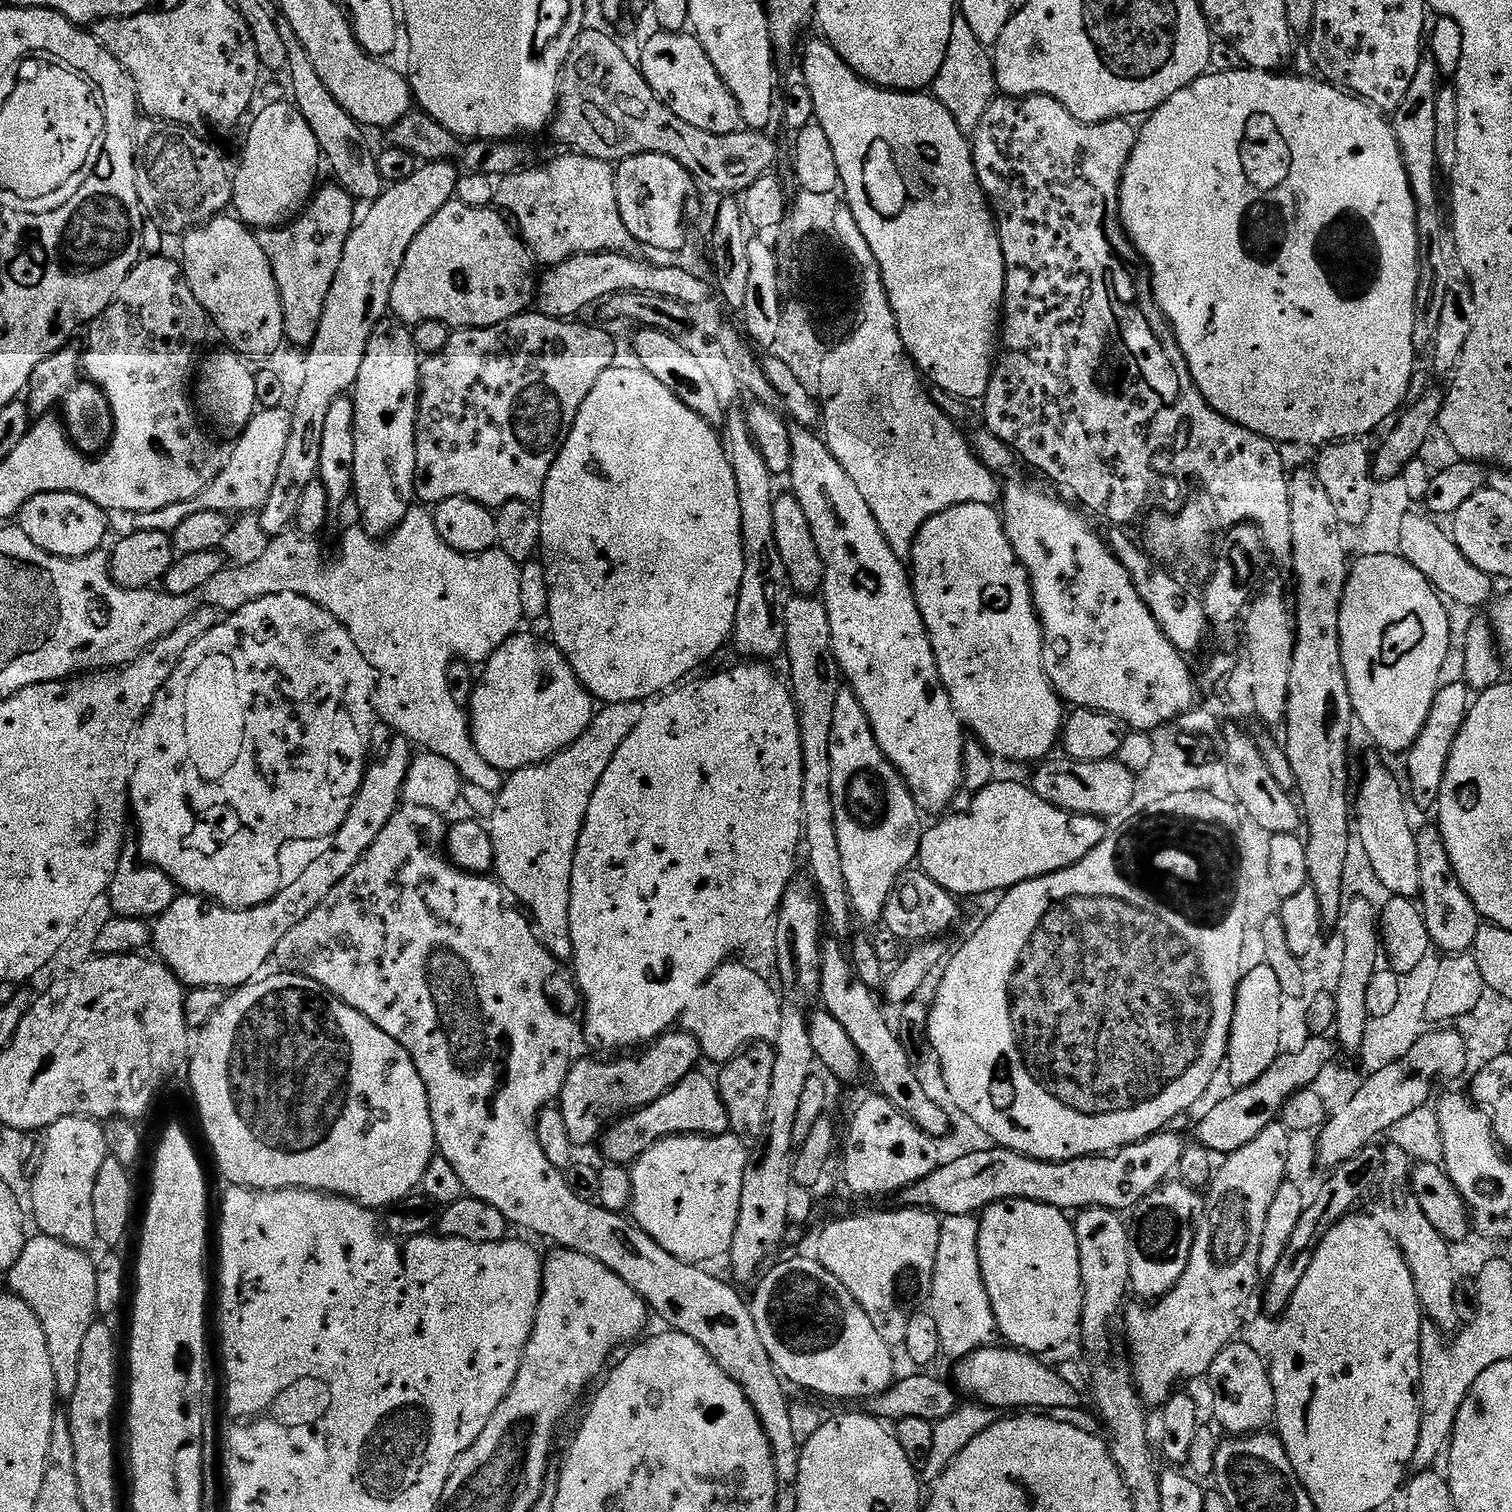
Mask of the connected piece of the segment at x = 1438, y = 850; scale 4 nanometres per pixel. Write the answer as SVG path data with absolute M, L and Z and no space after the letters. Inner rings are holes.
M1439 827L1420 828L1416 833L1418 846L1418 870L1420 871L1420 895L1418 903L1424 913L1426 930L1430 934L1433 945L1444 954L1468 954L1472 952L1472 943L1478 938L1478 930L1482 923L1480 911L1470 902L1466 890L1462 890L1462 882L1458 882L1458 874L1454 874L1454 866L1450 862L1450 854L1446 854L1446 842L1442 838Z

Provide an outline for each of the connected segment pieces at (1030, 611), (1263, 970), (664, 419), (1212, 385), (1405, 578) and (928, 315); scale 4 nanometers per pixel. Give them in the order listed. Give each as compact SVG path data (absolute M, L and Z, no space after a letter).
M959 504L942 510L942 514L934 514L924 523L922 530L918 530L918 538L914 542L910 557L910 575L912 589L918 602L918 610L922 614L922 622L928 631L930 646L934 650L938 674L942 678L944 688L950 694L954 710L960 715L961 724L992 753L993 757L999 758L1001 761L1004 759L1040 762L1051 757L1053 755L1052 747L1055 744L1057 747L1062 736L1066 708L1061 697L1056 695L1056 689L1044 675L1042 663L1044 632L1040 628L1040 618L1036 614L1036 607L1032 601L1032 583L1028 580L1027 570L1022 567L1020 559L1014 554L1014 546L1010 546L1010 538L1006 538L1001 513L991 504Z
M1257 962L1252 969L1241 975L1240 985L1236 991L1234 1002L1234 1022L1228 1043L1228 1059L1226 1076L1233 1089L1250 1086L1250 1082L1258 1082L1266 1070L1277 1060L1282 1051L1280 1045L1280 1015L1284 1012L1286 998L1282 994L1282 986L1278 986L1278 977L1270 966Z
M613 366L605 370L598 378L598 382L594 382L594 390L590 390L590 394L586 394L586 402L582 402L582 406L578 410L574 426L568 437L564 439L564 445L560 448L558 458L546 478L544 494L538 501L541 522L539 551L542 554L544 552L542 563L545 572L548 574L548 589L550 590L550 602L548 603L546 617L547 623L552 623L550 640L551 643L556 645L556 649L568 659L569 666L574 670L576 677L584 683L584 688L588 693L604 704L631 704L647 701L647 696L656 696L659 692L674 687L683 676L690 675L699 664L706 663L724 643L727 645L732 635L732 627L736 625L736 611L738 610L738 598L740 597L742 574L744 573L744 539L742 538L742 510L738 510L738 482L734 482L734 470L730 470L730 462L724 453L724 442L721 433L713 425L707 424L701 416L694 414L694 410L690 410L690 406L686 406L681 402L666 386L662 386L662 382L658 382L658 378L654 378L654 374L650 374L646 369L639 366L633 366L633 368L620 367Z
M1245 66L1245 67L1242 67L1242 68L1239 68L1239 70L1238 70L1238 71L1236 71L1236 72L1212 72L1212 73L1211 73L1211 74L1205 74L1205 75L1203 75L1203 76L1199 76L1199 77L1198 77L1198 79L1196 79L1196 80L1195 80L1195 81L1194 81L1194 82L1190 82L1190 86L1186 86L1186 87L1185 87L1185 88L1183 88L1183 89L1182 89L1182 90L1178 90L1178 94L1174 94L1174 98L1170 98L1170 99L1169 99L1169 100L1167 100L1167 101L1166 101L1166 102L1165 102L1165 104L1163 104L1163 105L1162 105L1162 106L1158 106L1158 107L1157 107L1157 108L1156 108L1156 109L1155 109L1155 110L1154 110L1154 111L1153 111L1153 112L1152 112L1152 113L1150 113L1150 115L1149 115L1149 116L1148 116L1148 117L1147 117L1147 119L1145 119L1145 120L1144 120L1144 121L1143 121L1143 123L1144 123L1144 122L1145 122L1145 124L1144 124L1144 125L1142 125L1142 126L1141 126L1141 125L1139 125L1139 128L1138 128L1138 135L1137 135L1137 138L1136 138L1136 145L1135 145L1135 146L1134 146L1134 147L1133 147L1133 148L1132 148L1132 153L1131 153L1131 154L1130 154L1130 158L1129 158L1129 159L1128 159L1128 164L1127 164L1127 166L1126 166L1126 167L1125 167L1125 168L1124 168L1124 177L1123 177L1123 178L1122 178L1122 182L1121 182L1121 183L1120 183L1120 221L1122 221L1122 223L1124 223L1124 230L1125 230L1125 232L1127 232L1127 233L1128 233L1128 239L1129 239L1129 240L1131 240L1131 241L1132 241L1132 243L1133 243L1133 245L1134 245L1134 247L1135 247L1135 249L1136 249L1136 251L1137 251L1137 252L1139 252L1139 253L1140 253L1140 255L1141 255L1141 257L1142 257L1142 260L1143 260L1143 263L1144 263L1144 264L1145 264L1145 265L1146 265L1146 268L1147 268L1147 271L1148 271L1148 272L1149 272L1149 273L1150 273L1150 279L1151 279L1151 281L1152 281L1152 291L1153 291L1153 293L1154 293L1154 295L1155 295L1155 297L1156 297L1156 304L1157 304L1157 305L1158 305L1158 306L1159 306L1159 307L1160 307L1160 311L1161 311L1161 312L1163 312L1163 313L1164 313L1164 319L1165 319L1165 320L1167 320L1167 321L1168 321L1168 323L1169 323L1169 324L1171 324L1171 326L1172 326L1172 332L1173 332L1173 334L1174 334L1174 335L1176 335L1176 341L1178 341L1178 343L1179 343L1179 344L1180 344L1180 349L1181 349L1181 350L1182 350L1182 354L1183 354L1183 355L1184 355L1184 357L1185 357L1185 358L1186 358L1186 362L1187 362L1187 363L1188 363L1188 369L1189 369L1189 370L1190 370L1190 374L1191 374L1191 375L1192 375L1192 380L1193 380L1193 381L1194 381L1194 382L1195 382L1195 383L1196 383L1196 385L1197 385L1197 386L1198 386L1198 390L1199 390L1199 391L1200 391L1200 393L1202 393L1202 394L1203 394L1203 395L1204 395L1204 397L1205 397L1205 398L1206 398L1206 402L1207 402L1207 403L1208 403L1208 404L1209 404L1209 406L1210 406L1210 407L1211 407L1211 408L1212 408L1212 409L1213 409L1213 410L1215 410L1215 412L1220 412L1220 413L1221 413L1221 414L1223 414L1223 416L1224 416L1224 417L1226 417L1226 419L1227 419L1227 420L1233 420L1233 421L1234 421L1234 422L1235 422L1235 423L1236 423L1236 424L1237 424L1237 425L1238 425L1238 426L1242 426L1242 427L1243 427L1243 428L1245 428L1245 429L1246 429L1246 430L1250 430L1250 431L1251 431L1251 432L1253 432L1253 433L1254 433L1254 434L1258 434L1258 435L1259 435L1259 436L1264 436L1264 437L1266 437L1266 438L1267 438L1267 440L1271 440L1271 441L1273 441L1273 442L1279 442L1279 443L1280 443L1280 444L1311 444L1311 445L1313 445L1313 446L1323 446L1323 445L1326 445L1326 444L1331 444L1331 443L1333 443L1333 442L1335 442L1335 441L1337 441L1337 440L1351 440L1351 439L1353 439L1353 438L1364 438L1364 437L1367 437L1367 435L1366 435L1366 434L1367 434L1367 432L1372 432L1372 431L1374 431L1374 430L1375 430L1375 428L1376 428L1376 427L1378 427L1378 426L1379 426L1379 424L1380 424L1380 423L1382 423L1382 422L1383 422L1383 420L1388 420L1388 419L1390 419L1390 418L1391 418L1391 420L1392 420L1392 419L1393 419L1393 417L1395 417L1395 416L1396 416L1396 415L1397 415L1397 413L1399 413L1399 412L1400 412L1400 411L1401 411L1401 409L1403 409L1403 408L1404 408L1404 407L1405 407L1405 404L1406 404L1406 401L1405 401L1405 402L1404 402L1404 399L1406 399L1406 398L1407 398L1407 396L1408 396L1408 391L1410 391L1410 390L1411 390L1411 388L1412 388L1412 371L1414 371L1414 370L1415 370L1415 368L1416 368L1416 356L1418 356L1418 350L1417 350L1417 349L1416 349L1416 347L1415 347L1415 346L1414 346L1414 298L1415 298L1415 297L1416 297L1416 291L1417 291L1417 290L1418 290L1418 286L1419 286L1419 285L1420 285L1420 243L1419 243L1419 242L1418 242L1418 226L1417 226L1417 225L1416 225L1416 203L1415 203L1415 202L1414 202L1414 194L1413 194L1413 193L1412 193L1412 191L1411 191L1411 190L1410 190L1410 178L1409 178L1409 177L1408 177L1408 175L1407 175L1407 174L1406 174L1406 166L1405 166L1405 165L1404 165L1404 163L1403 163L1403 162L1402 162L1402 150L1401 150L1401 149L1400 149L1400 147L1399 147L1399 146L1398 146L1398 138L1397 138L1397 137L1396 137L1396 135L1395 135L1395 134L1394 134L1394 130L1393 130L1393 129L1392 129L1392 125L1391 125L1391 123L1390 123L1390 120L1389 120L1389 117L1388 117L1388 116L1387 116L1387 115L1385 115L1385 113L1384 113L1384 112L1383 112L1383 111L1381 111L1381 109L1378 109L1378 108L1373 108L1373 107L1372 107L1372 105L1371 105L1371 104L1369 104L1369 103L1367 103L1367 102L1365 102L1365 101L1363 101L1363 100L1361 100L1361 99L1359 99L1359 98L1357 98L1357 97L1355 97L1355 96L1353 96L1353 95L1351 95L1351 94L1349 94L1349 93L1348 93L1348 92L1347 92L1347 91L1345 91L1345 89L1343 89L1343 88L1341 88L1341 87L1339 87L1339 86L1333 86L1333 85L1332 85L1332 84L1331 84L1331 83L1328 83L1328 82L1319 82L1319 83L1320 83L1320 84L1315 84L1315 82L1314 82L1314 81L1312 81L1312 80L1307 80L1307 78L1306 78L1306 77L1304 77L1304 76L1280 76L1280 75L1284 75L1284 74L1277 74L1277 73L1276 73L1276 72L1275 72L1275 71L1270 71L1270 72L1261 72L1261 71L1259 71L1259 70L1253 70L1253 69L1251 69L1251 68L1249 68L1249 67L1247 67L1247 66Z
M1394 553L1374 554L1373 556L1361 556L1351 565L1348 581L1342 594L1340 603L1340 641L1342 642L1342 666L1346 670L1346 682L1352 699L1352 711L1355 719L1368 731L1368 736L1380 748L1388 752L1407 753L1412 743L1422 734L1422 726L1426 724L1426 718L1430 714L1430 706L1434 706L1434 694L1438 694L1444 672L1444 663L1448 660L1448 651L1452 648L1452 620L1448 617L1449 605L1445 603L1439 592L1432 587L1419 570L1414 570L1410 562L1406 562L1403 556Z
M815 38L804 48L804 76L802 83L810 90L815 110L815 123L826 130L826 138L834 149L834 158L838 161L840 184L843 199L854 214L854 222L866 234L866 242L870 242L870 250L874 250L874 258L880 267L880 277L886 286L886 294L890 306L894 310L894 318L898 322L898 334L902 334L902 342L908 351L908 357L920 369L921 377L933 380L944 392L957 396L960 400L983 401L986 390L990 386L993 367L998 359L998 341L1002 336L1002 309L1004 306L1004 255L1000 245L1000 231L996 229L996 218L992 215L992 205L988 203L982 186L978 182L978 174L972 157L972 145L966 133L954 122L954 114L938 102L935 95L924 92L893 92L890 88L879 88L864 80L823 38Z

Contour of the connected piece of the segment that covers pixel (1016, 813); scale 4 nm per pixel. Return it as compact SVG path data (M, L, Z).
M997 778L971 799L968 812L960 812L957 816L948 814L937 819L940 821L920 837L919 871L925 872L934 882L938 882L938 886L957 898L984 896L987 892L1000 894L1027 880L1074 866L1086 858L1090 850L1098 847L1110 831L1109 825L1104 825L1107 823L1101 817L1064 812L1058 806L1038 798L1027 783L1019 784L1016 780Z

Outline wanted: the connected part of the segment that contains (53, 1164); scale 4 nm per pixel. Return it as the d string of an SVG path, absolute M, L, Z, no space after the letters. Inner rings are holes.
M64 1116L58 1122L54 1122L46 1130L46 1154L42 1158L42 1167L38 1169L38 1174L31 1177L32 1184L32 1212L30 1208L30 1216L36 1219L36 1224L40 1227L39 1231L43 1235L50 1238L58 1238L62 1242L66 1242L75 1248L91 1249L91 1244L97 1243L96 1227L94 1226L94 1182L98 1182L98 1170L102 1170L102 1162L108 1156L108 1147L106 1146L106 1138L104 1137L103 1127L97 1121L88 1119L87 1116Z

